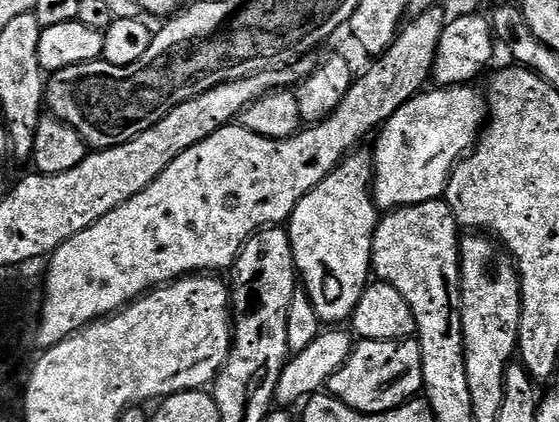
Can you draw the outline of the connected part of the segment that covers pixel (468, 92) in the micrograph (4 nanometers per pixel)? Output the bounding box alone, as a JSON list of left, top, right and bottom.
[371,85,487,211]

